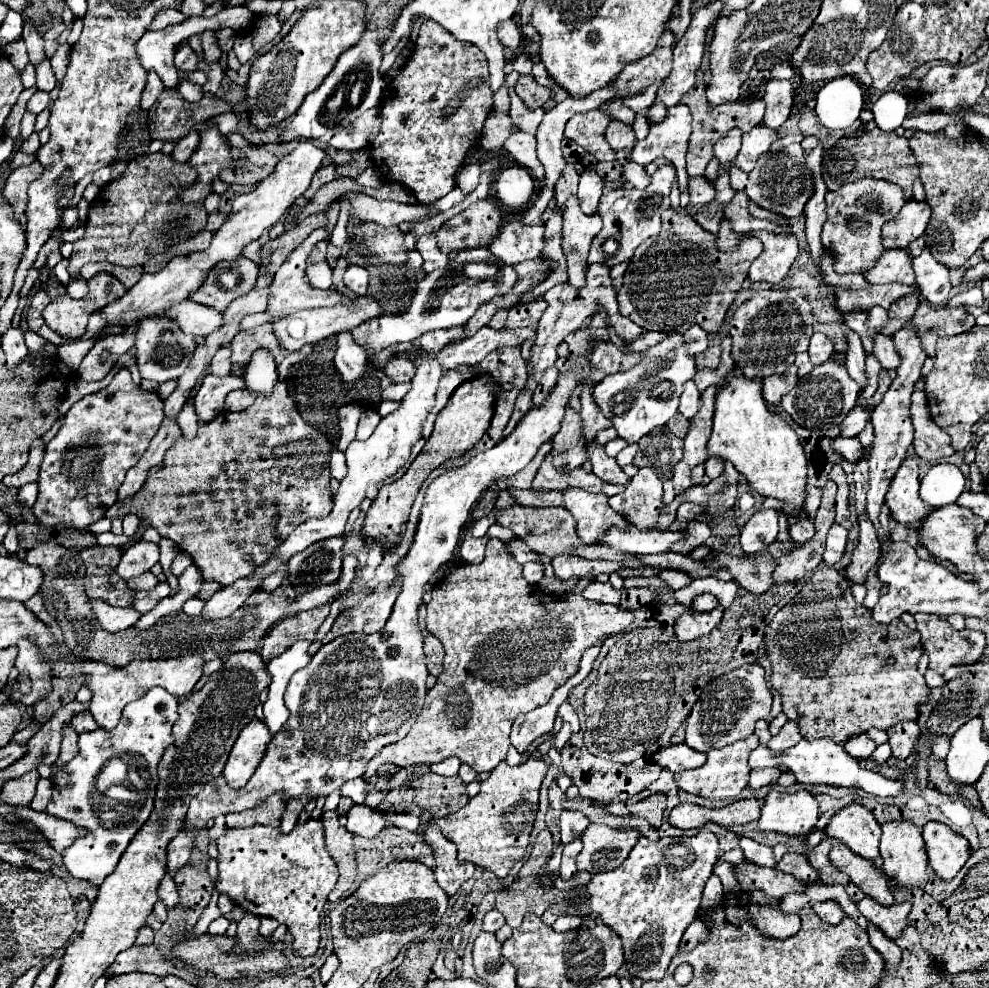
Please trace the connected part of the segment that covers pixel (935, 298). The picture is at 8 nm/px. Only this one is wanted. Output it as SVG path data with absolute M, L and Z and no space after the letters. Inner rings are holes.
M928 250L914 258L914 274L920 294L930 304L944 304L948 300L948 294L952 290L948 268L938 264Z

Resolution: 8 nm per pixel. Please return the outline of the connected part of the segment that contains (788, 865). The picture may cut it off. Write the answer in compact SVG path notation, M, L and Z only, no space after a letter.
M786 852L786 854L782 856L782 860L776 864L776 868L782 870L782 872L792 874L796 880L806 882L806 884L820 880L820 870L814 870L804 854Z

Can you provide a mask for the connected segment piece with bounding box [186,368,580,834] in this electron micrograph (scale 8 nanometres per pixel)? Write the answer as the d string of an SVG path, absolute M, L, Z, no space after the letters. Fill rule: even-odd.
M576 368L562 372L554 390L550 390L550 398L546 398L540 408L530 408L512 434L490 450L472 456L466 464L446 468L430 482L414 544L396 566L396 578L402 580L402 588L386 626L376 634L346 634L334 638L312 656L306 668L292 676L284 698L290 708L290 724L284 724L282 730L274 734L266 758L244 788L234 790L224 776L218 776L192 798L186 814L186 830L200 834L208 820L260 806L274 794L284 802L306 794L312 798L328 796L346 780L362 776L368 760L382 746L398 742L408 734L422 712L426 696L428 670L418 628L418 606L422 604L424 586L430 576L454 556L464 524L470 520L470 512L488 484L522 470L534 458L536 450L560 430L564 410L578 382Z

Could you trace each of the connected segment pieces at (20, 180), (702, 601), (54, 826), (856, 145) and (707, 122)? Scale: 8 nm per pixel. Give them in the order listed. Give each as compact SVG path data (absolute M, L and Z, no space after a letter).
M32 162L30 166L20 166L16 168L8 178L2 188L2 194L8 198L8 202L14 206L14 218L22 218L28 202L28 186L42 178L42 164Z
M704 592L704 594L698 594L698 596L692 600L692 610L702 610L702 612L706 612L706 610L712 610L716 604L718 604L716 596Z
M12 808L12 812L18 818L26 820L26 822L32 822L48 838L50 846L58 852L66 850L66 846L70 846L74 840L78 840L78 836L84 834L84 830L78 828L78 826L72 826L72 822L54 818L46 812L36 812L32 808Z
M874 128L862 136L844 136L824 154L822 160L822 176L828 186L828 190L838 190L846 182L854 182L860 176L872 176L882 178L888 182L898 184L906 198L912 198L912 184L918 178L918 162L914 158L914 152L910 152L908 140L904 136L898 136L896 132L882 132L880 128Z
M701 69L696 71L696 84L686 92L686 96L682 96L680 102L688 104L692 110L692 136L688 142L688 154L686 154L686 162L688 162L688 174L690 176L698 176L704 174L706 164L710 162L710 158L714 156L714 144L724 138L732 128L740 128L742 132L748 132L750 128L754 128L756 124L762 122L764 116L764 102L724 102L720 106L710 106L708 98L706 98L706 84L704 84L704 72Z

